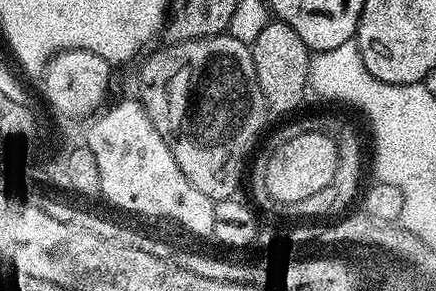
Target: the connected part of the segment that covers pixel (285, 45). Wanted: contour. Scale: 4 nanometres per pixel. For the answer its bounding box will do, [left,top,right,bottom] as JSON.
[251,19,311,114]

